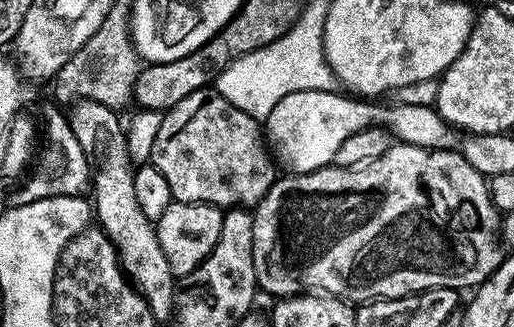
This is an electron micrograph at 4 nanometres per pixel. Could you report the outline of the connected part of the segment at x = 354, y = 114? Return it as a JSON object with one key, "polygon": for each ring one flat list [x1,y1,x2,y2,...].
{"polygon":[[333,89,291,91,283,95,283,99,272,102,273,110,269,113,269,122,264,122,263,129,267,134,272,156,278,162,285,161,289,168,286,170,298,174,326,168,339,147,343,147,343,143,351,139,351,135,384,122,381,120,385,113,377,103,337,92]]}

